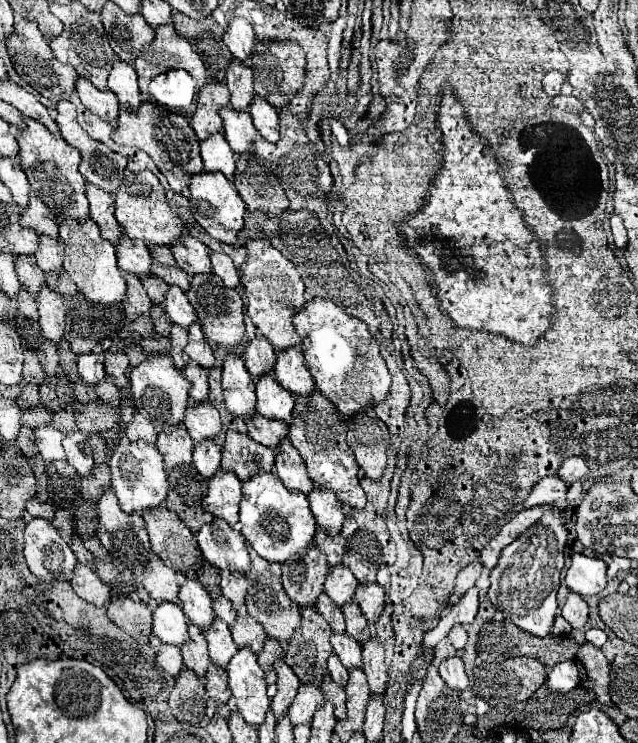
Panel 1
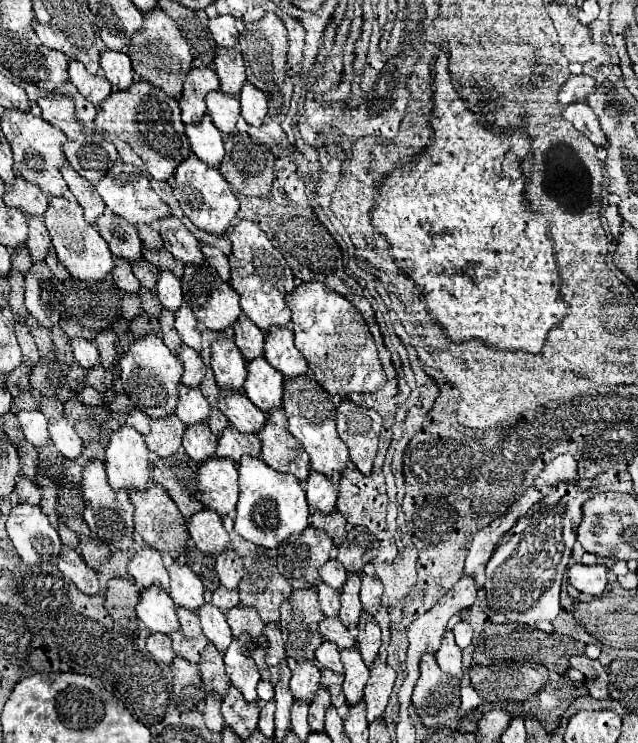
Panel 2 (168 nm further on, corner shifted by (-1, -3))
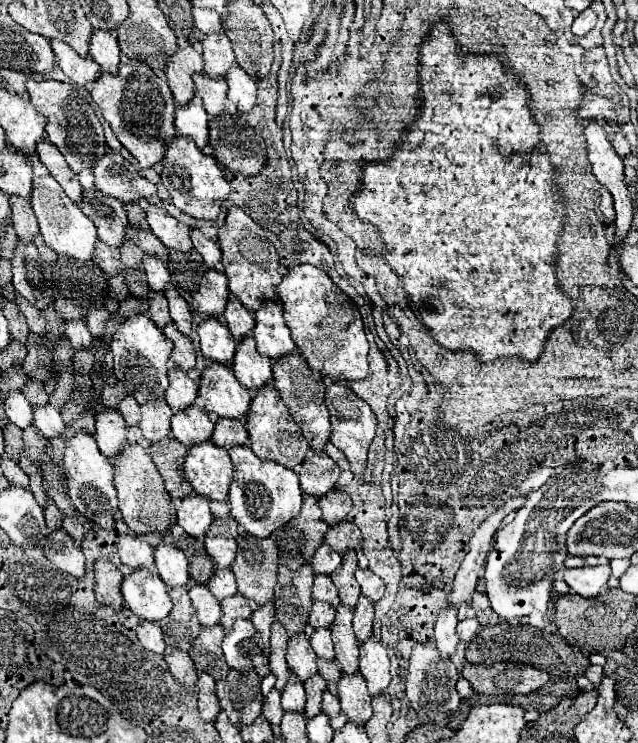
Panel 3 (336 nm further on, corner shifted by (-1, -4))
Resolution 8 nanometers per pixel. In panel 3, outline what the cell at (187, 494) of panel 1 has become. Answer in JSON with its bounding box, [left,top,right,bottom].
[149,438,193,498]

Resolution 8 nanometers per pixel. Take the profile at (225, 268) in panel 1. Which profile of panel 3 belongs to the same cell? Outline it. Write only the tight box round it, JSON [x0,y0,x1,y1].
[191,228,221,270]

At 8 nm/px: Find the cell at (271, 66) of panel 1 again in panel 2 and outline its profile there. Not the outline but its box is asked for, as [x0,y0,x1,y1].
[239,13,289,95]

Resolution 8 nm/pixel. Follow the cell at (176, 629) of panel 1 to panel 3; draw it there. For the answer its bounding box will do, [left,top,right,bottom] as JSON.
[121,568,173,622]

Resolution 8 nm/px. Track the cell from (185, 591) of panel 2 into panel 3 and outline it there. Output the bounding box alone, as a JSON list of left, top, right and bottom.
[155,542,191,588]

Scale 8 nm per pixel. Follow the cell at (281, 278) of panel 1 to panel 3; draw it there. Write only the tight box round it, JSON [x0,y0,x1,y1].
[219,206,283,310]

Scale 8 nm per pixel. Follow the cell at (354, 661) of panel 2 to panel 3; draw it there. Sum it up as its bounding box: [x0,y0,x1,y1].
[331,602,359,672]

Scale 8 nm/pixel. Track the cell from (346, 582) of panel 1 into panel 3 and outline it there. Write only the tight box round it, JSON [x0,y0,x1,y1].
[311,542,341,574]

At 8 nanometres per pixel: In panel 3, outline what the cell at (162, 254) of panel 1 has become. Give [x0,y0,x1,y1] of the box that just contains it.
[125,202,149,230]

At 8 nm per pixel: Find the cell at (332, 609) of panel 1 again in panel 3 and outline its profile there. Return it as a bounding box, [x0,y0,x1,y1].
[313,574,337,604]

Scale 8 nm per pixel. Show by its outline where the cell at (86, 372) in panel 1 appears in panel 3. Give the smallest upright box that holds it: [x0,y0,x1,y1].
[65,320,93,348]

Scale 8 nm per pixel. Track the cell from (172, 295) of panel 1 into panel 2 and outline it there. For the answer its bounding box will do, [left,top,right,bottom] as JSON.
[157,271,183,313]

